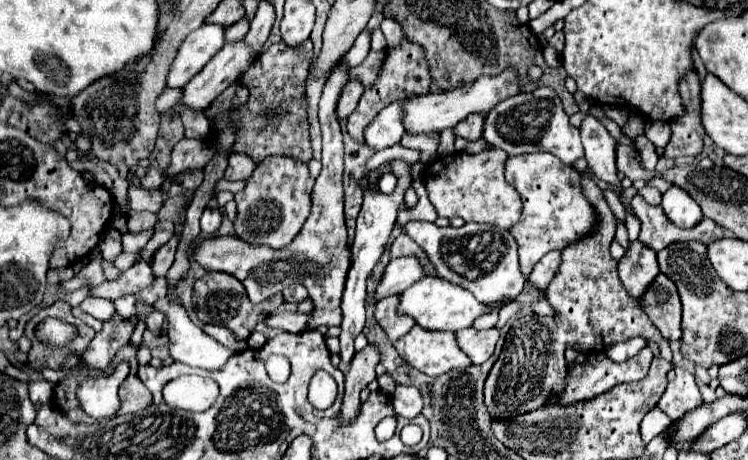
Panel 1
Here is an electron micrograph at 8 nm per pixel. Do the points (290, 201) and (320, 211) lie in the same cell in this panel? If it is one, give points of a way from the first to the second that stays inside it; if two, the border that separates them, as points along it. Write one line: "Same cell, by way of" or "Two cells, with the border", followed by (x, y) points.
Two cells, with the border (290, 243), (297, 237), (297, 234), (302, 230), (305, 220), (309, 217), (311, 211), (311, 192), (315, 185), (315, 179)

